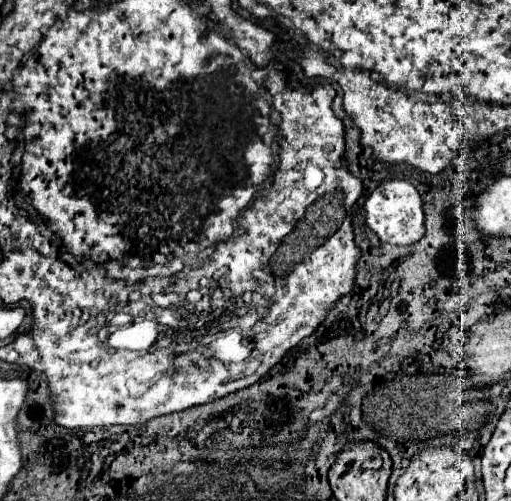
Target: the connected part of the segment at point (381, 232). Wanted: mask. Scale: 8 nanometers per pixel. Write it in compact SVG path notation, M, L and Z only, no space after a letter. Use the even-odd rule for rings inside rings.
M402 179L384 181L376 187L376 191L364 203L364 221L380 241L392 245L412 245L424 235L424 211L422 197L416 187Z

